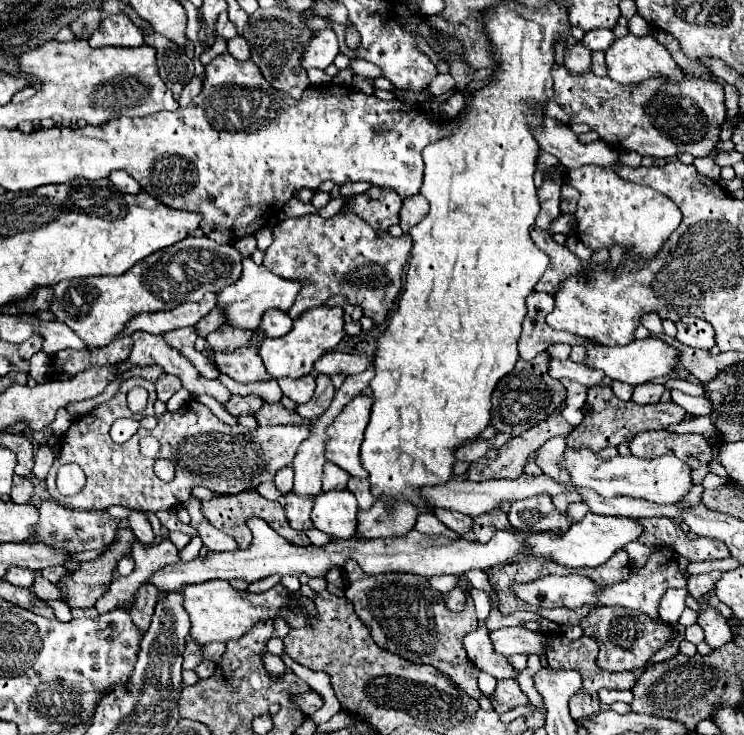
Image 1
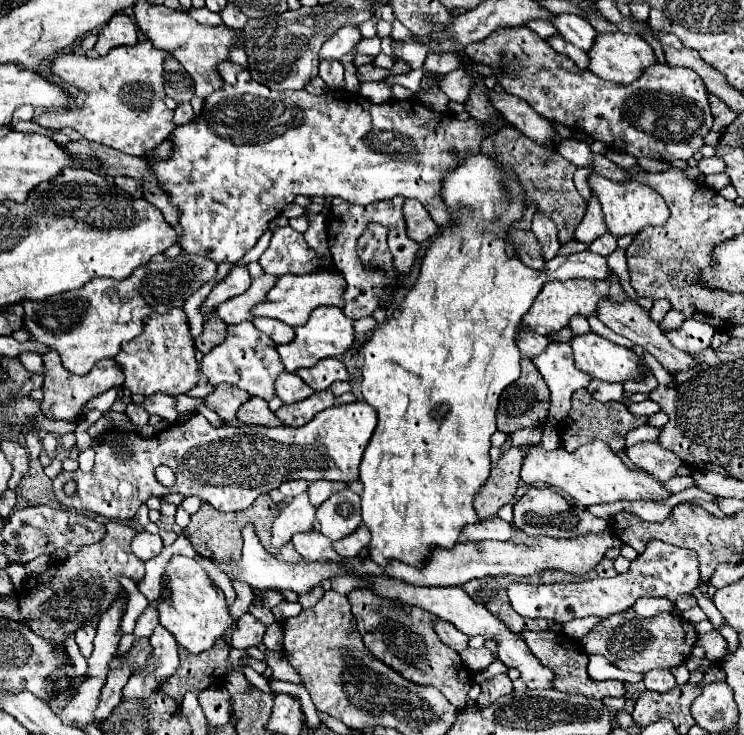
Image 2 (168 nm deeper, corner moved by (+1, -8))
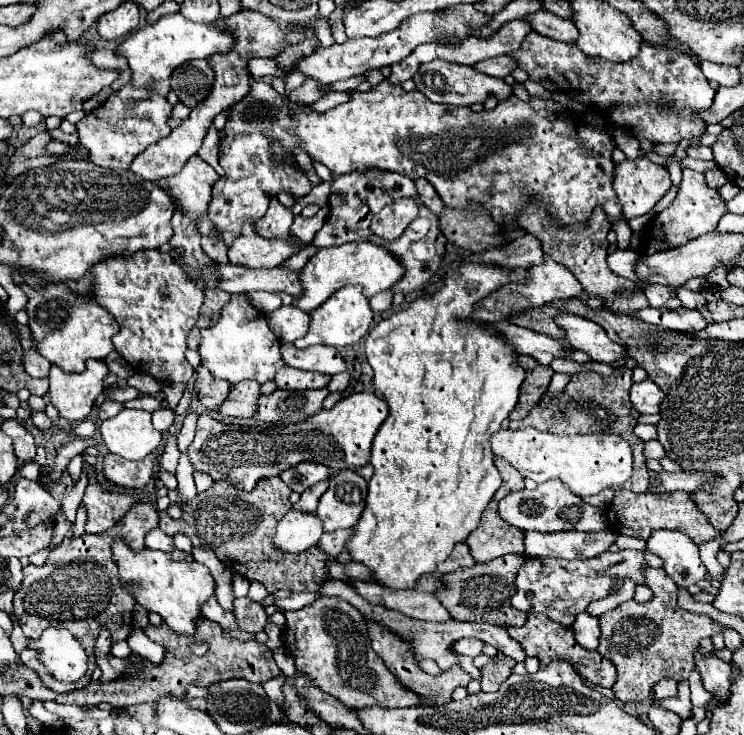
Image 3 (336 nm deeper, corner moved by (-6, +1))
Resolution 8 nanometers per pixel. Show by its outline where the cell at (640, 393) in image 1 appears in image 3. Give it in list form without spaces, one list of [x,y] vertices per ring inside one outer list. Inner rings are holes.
[[[646,379],[646,381],[642,381],[642,383],[634,383],[632,389],[630,389],[632,407],[634,407],[640,415],[658,413],[662,399],[664,399],[664,393],[660,391],[660,387],[658,387],[652,379]]]

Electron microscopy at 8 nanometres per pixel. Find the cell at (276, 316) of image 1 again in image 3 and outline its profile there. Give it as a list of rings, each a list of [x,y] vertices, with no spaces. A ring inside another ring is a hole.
[[[294,305],[270,311],[266,315],[266,319],[268,319],[268,325],[272,327],[274,335],[282,343],[296,341],[298,337],[308,333],[308,325],[310,325],[310,315],[306,311],[294,307]]]

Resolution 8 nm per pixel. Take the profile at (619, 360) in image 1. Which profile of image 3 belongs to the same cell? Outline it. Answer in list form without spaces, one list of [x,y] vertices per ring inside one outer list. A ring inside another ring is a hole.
[[[558,313],[554,317],[554,323],[564,331],[564,339],[568,345],[584,351],[594,361],[612,363],[626,355],[624,347],[614,343],[606,335],[606,331],[594,321],[588,321],[572,313]]]

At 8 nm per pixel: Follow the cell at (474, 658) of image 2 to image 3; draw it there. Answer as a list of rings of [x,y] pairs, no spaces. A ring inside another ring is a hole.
[[[460,639],[452,645],[452,651],[454,653],[460,653],[460,655],[468,655],[468,657],[476,657],[482,653],[482,641],[478,639]]]

